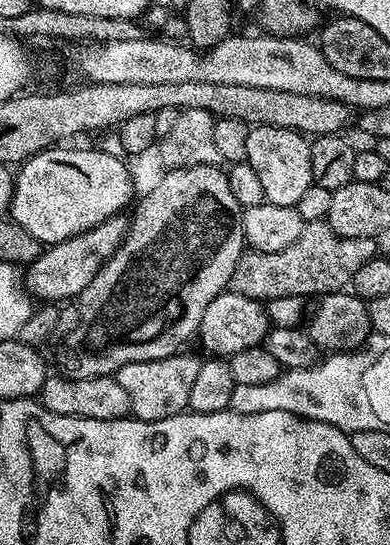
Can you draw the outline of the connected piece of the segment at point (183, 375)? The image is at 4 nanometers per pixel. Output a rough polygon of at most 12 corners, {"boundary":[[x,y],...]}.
{"boundary":[[188,351],[113,375],[140,421],[184,412],[203,366]]}

